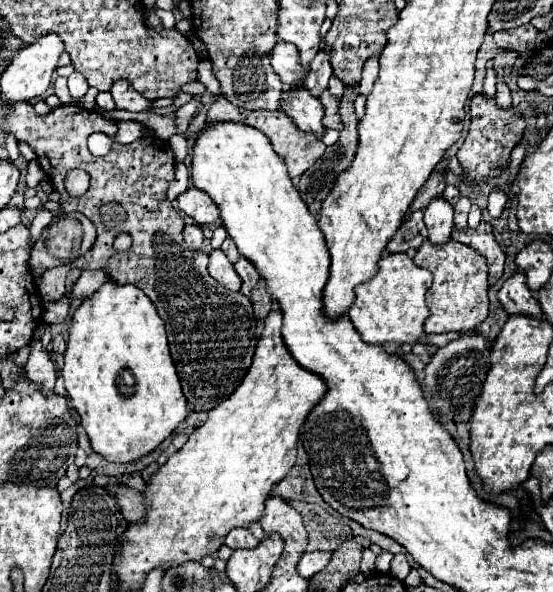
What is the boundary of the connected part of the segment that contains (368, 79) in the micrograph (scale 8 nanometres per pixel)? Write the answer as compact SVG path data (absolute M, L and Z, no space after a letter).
M369 57L369 59L365 61L365 65L363 65L363 75L361 75L361 81L359 81L359 93L367 95L367 93L371 91L373 83L375 83L375 79L377 79L377 67L379 67L377 57Z

